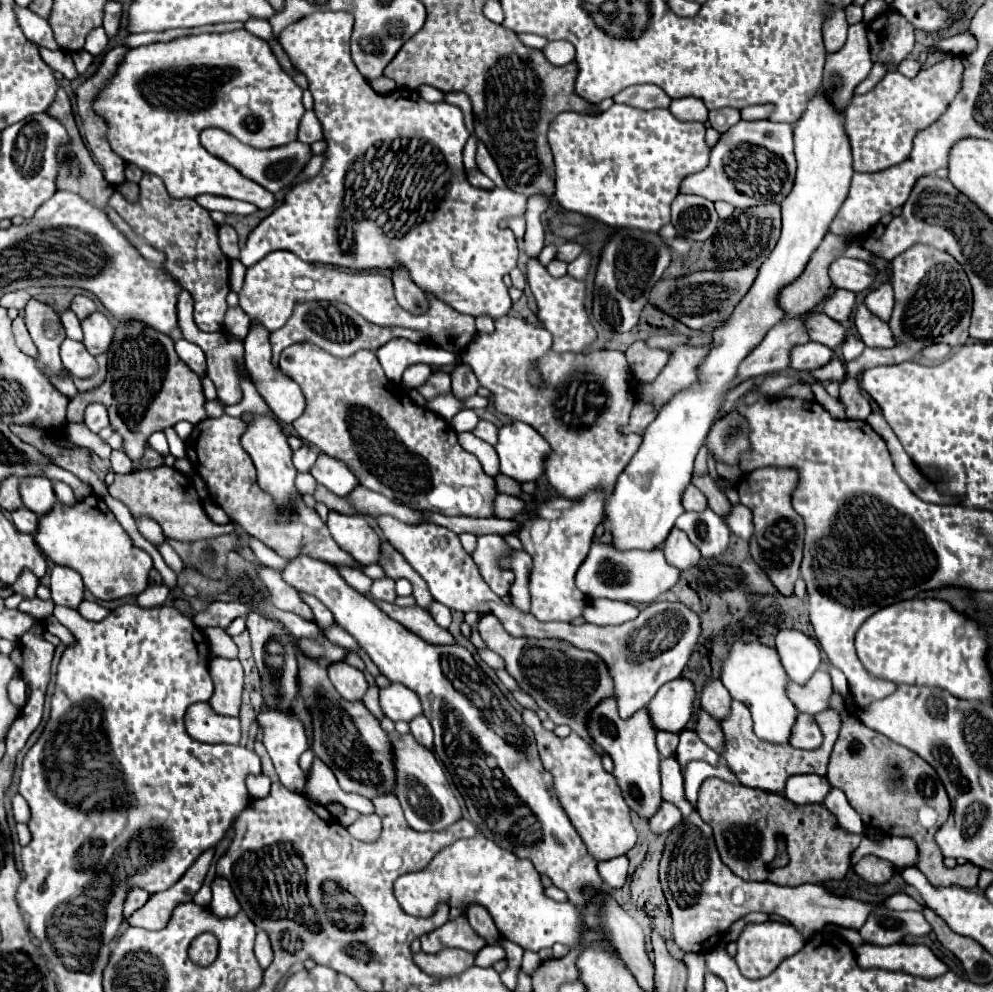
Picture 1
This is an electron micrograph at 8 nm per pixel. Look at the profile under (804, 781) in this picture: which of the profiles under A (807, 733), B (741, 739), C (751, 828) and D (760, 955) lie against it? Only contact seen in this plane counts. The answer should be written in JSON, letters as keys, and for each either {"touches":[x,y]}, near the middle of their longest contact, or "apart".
{"A":"apart","B":{"touches":[800,774]},"C":{"touches":[800,804]},"D":"apart"}

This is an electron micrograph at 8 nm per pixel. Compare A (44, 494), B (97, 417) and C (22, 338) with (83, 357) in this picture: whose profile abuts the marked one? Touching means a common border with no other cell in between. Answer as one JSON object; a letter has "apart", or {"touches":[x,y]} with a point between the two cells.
{"A":"apart","B":"apart","C":"apart"}

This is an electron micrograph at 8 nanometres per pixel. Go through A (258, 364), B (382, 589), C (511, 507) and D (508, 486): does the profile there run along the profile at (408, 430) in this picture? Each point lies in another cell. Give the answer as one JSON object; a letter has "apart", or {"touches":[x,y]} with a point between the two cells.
{"A":{"touches":[299,388]},"B":"apart","C":{"touches":[494,505]},"D":{"touches":[496,485]}}

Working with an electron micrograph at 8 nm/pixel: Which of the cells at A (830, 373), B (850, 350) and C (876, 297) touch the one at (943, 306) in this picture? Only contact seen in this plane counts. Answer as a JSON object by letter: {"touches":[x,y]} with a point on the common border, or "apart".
{"A":{"touches":[846,373]},"B":{"touches":[857,357]},"C":{"touches":[894,300]}}

